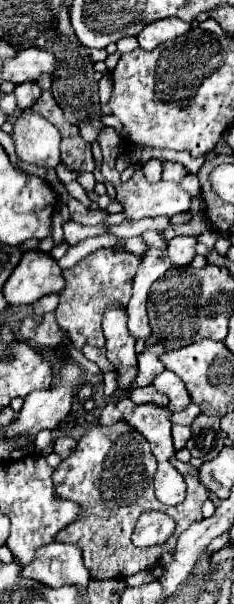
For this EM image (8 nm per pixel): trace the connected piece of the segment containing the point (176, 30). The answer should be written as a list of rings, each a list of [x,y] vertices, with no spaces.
[[[175,18],[157,20],[155,24],[147,24],[147,28],[143,28],[143,32],[139,32],[137,40],[143,50],[153,50],[167,40],[175,40],[175,38],[187,34],[189,28],[191,28],[191,24],[187,24],[183,20],[175,20]]]

